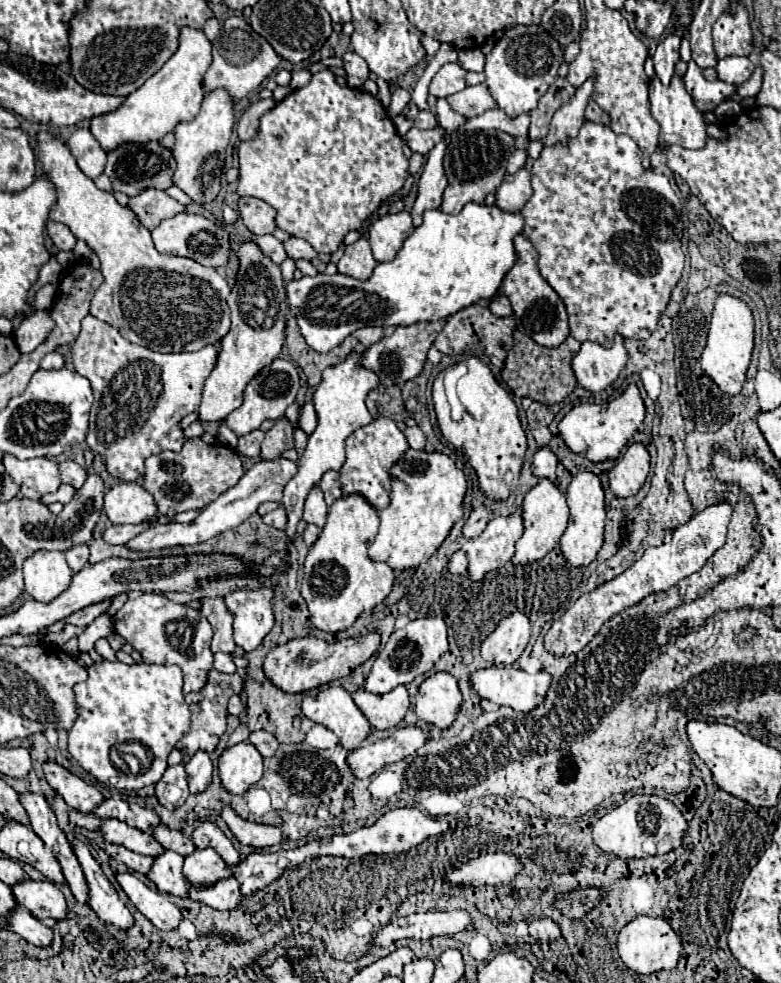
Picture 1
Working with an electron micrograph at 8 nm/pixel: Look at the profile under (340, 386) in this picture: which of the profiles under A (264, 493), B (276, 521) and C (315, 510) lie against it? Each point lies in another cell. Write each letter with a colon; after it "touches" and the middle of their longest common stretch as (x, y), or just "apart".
A: touches (289, 480)
B: touches (286, 515)
C: touches (305, 500)

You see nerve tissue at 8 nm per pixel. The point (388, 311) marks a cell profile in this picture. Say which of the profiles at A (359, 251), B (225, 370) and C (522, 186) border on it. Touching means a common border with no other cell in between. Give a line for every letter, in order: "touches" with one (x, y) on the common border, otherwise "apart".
A: touches (358, 278)
B: touches (287, 297)
C: touches (506, 210)

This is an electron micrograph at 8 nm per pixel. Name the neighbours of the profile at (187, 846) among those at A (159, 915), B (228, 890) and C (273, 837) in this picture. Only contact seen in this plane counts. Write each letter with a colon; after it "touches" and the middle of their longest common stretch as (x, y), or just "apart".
A: apart
B: apart
C: apart

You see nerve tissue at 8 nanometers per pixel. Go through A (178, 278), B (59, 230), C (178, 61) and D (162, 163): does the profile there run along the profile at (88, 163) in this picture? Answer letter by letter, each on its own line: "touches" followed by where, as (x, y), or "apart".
A: touches (77, 162)
B: apart
C: touches (97, 140)
D: touches (106, 161)

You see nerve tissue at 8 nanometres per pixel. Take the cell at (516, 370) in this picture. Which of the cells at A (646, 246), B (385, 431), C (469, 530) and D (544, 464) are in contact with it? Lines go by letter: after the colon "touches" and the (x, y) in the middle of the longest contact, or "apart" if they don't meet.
A: touches (575, 338)
B: apart
C: apart
D: apart

